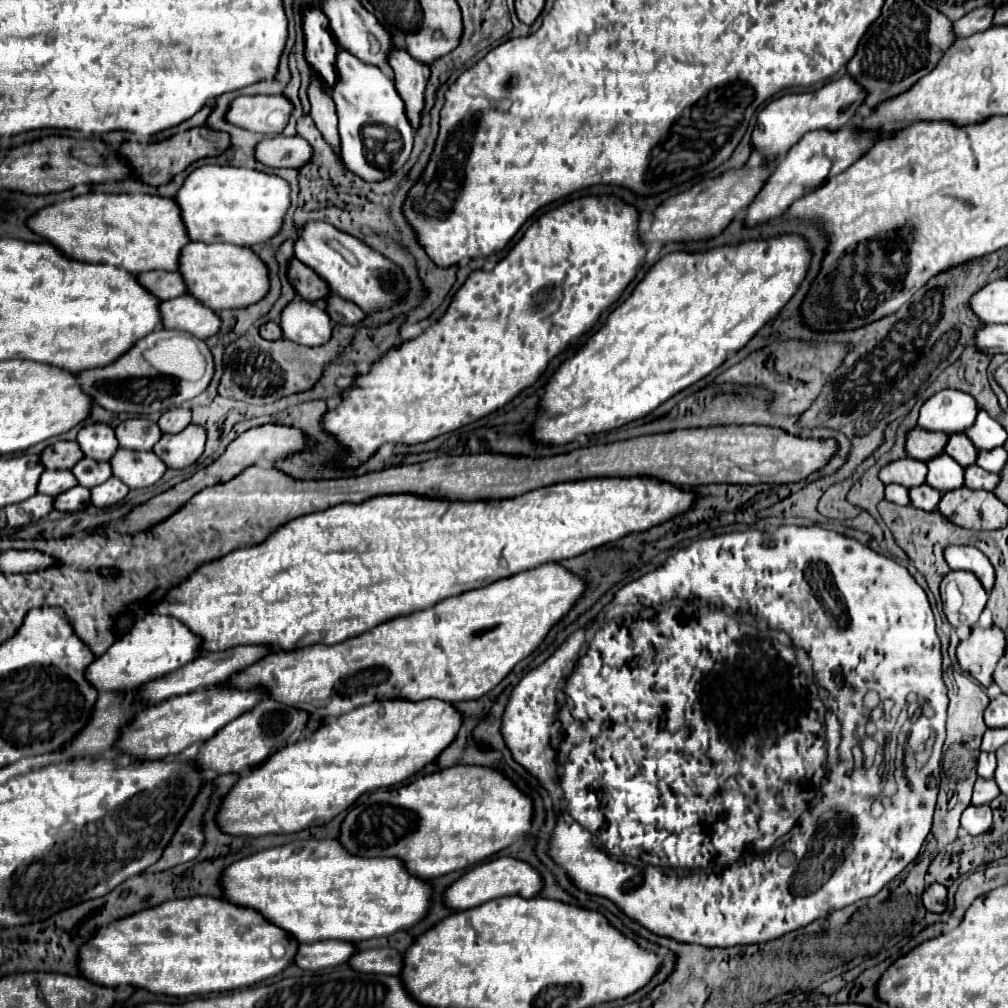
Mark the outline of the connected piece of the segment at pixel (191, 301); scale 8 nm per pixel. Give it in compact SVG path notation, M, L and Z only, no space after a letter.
M184 294L176 300L166 300L160 304L162 328L184 330L192 336L204 340L220 330L220 318L214 310L202 306L196 298Z

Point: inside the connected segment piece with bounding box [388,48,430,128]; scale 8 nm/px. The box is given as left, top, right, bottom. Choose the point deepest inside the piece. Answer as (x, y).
(411, 77)

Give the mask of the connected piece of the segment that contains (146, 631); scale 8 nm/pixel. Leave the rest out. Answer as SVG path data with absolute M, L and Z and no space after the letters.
M146 616L138 620L128 634L118 638L104 656L96 658L84 674L98 692L124 690L174 672L196 656L200 656L200 638L188 632L180 620L172 616Z

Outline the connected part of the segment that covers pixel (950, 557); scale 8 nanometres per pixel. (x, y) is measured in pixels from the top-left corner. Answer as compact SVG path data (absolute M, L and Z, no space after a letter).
M950 546L944 548L944 558L952 570L970 570L978 576L982 586L990 592L994 584L994 568L990 560L974 546Z

